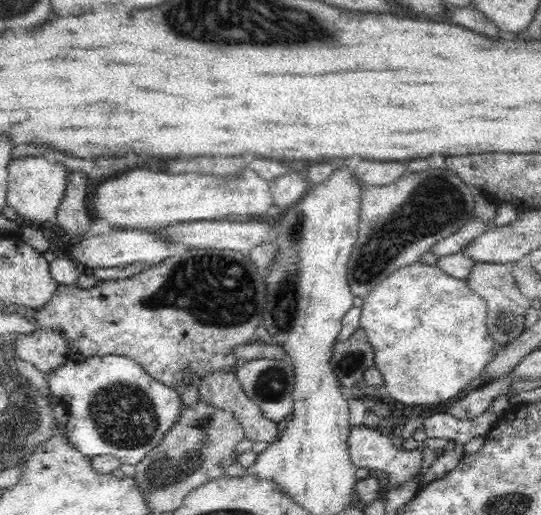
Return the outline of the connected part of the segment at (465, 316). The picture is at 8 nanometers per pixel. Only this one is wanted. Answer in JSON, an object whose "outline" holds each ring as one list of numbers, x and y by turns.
{"outline":[[419,262,414,263,411,266,398,268,398,270,389,274,380,282,380,284,363,299,360,327,362,331,364,331,365,337,372,349,373,366,376,367,376,370,378,370,380,376,383,378,382,387,388,393,391,402,398,402,398,404,404,404,404,406,434,406,442,402,448,403,452,398,458,396,470,383,474,383,482,377,487,364,490,364,490,361,494,360,501,350,501,344,496,342,488,331,486,323,487,310,487,304,484,302,484,299,480,298,475,292,472,292,464,279,452,278,451,275,444,274,443,271,436,266,425,266]]}

